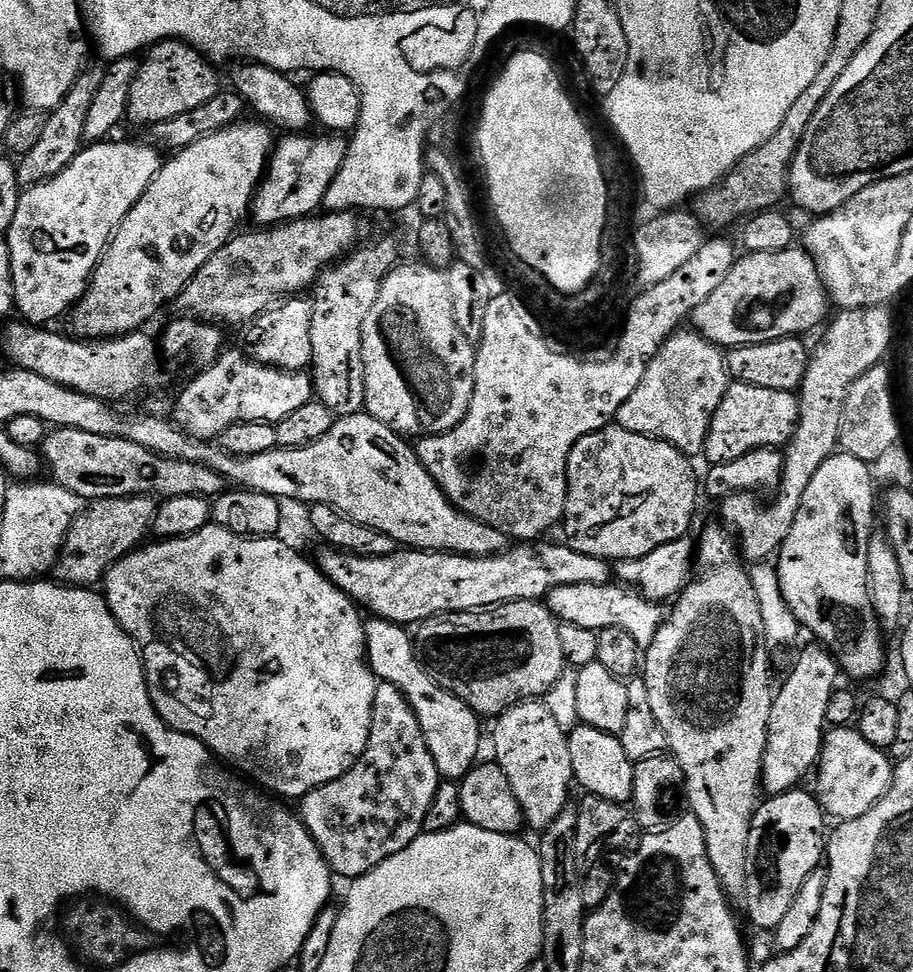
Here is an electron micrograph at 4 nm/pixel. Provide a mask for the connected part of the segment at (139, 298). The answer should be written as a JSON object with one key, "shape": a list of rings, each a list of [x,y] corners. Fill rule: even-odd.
{"shape":[[[237,122],[231,124],[229,128],[224,128],[221,132],[210,134],[206,138],[202,138],[198,142],[194,142],[188,148],[181,148],[175,153],[173,160],[165,159],[163,161],[160,173],[150,182],[150,186],[142,194],[140,201],[130,210],[130,214],[126,214],[126,218],[120,223],[120,229],[112,235],[112,240],[108,244],[108,249],[104,252],[104,257],[100,259],[100,264],[92,272],[92,279],[88,281],[88,290],[84,297],[75,305],[72,316],[72,329],[70,329],[73,337],[81,340],[106,340],[114,336],[126,336],[129,332],[134,332],[145,327],[144,323],[159,310],[163,304],[171,305],[179,296],[190,278],[194,278],[194,274],[198,274],[198,270],[202,270],[202,266],[206,266],[206,262],[210,262],[210,258],[214,258],[214,254],[218,254],[218,250],[222,250],[222,246],[227,244],[233,236],[237,235],[240,219],[249,215],[252,199],[256,197],[256,189],[260,187],[268,167],[269,159],[274,151],[274,139],[272,140],[272,132],[267,123],[256,122],[260,124],[244,124],[245,122]]]}

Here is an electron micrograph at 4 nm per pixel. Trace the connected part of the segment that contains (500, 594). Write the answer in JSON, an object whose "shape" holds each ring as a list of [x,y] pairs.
{"shape":[[[532,542],[527,546],[512,546],[499,556],[457,556],[443,550],[397,550],[394,554],[386,554],[382,558],[356,556],[352,552],[341,552],[338,548],[324,546],[321,547],[318,567],[333,586],[345,592],[361,609],[369,608],[373,617],[401,626],[416,626],[432,616],[442,616],[446,612],[472,612],[476,608],[489,608],[515,600],[543,601],[548,593],[558,586],[607,584],[613,579],[613,565],[603,556],[578,554],[578,550],[563,542],[544,543]]]}

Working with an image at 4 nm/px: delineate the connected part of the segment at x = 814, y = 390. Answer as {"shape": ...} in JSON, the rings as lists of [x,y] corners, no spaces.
{"shape":[[[888,306],[846,308],[831,317],[830,323],[823,329],[825,332],[820,345],[811,349],[806,378],[798,389],[800,421],[783,449],[784,479],[773,495],[777,496],[772,504],[764,504],[761,508],[756,492],[734,492],[723,501],[727,527],[738,537],[738,547],[745,561],[771,561],[786,542],[790,526],[794,526],[798,506],[802,506],[806,489],[814,474],[818,474],[818,466],[822,466],[822,462],[837,451],[850,386],[854,386],[854,382],[858,382],[858,378],[870,369],[881,367],[885,363],[884,355],[892,348],[890,309]]]}

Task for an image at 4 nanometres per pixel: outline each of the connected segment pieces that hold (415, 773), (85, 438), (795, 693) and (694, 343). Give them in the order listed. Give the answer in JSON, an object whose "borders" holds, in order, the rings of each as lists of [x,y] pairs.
{"borders":[[[[380,682],[374,694],[370,738],[362,758],[358,758],[358,762],[354,762],[354,766],[346,770],[342,778],[334,778],[334,782],[326,782],[307,792],[299,801],[298,815],[314,838],[318,850],[322,850],[333,873],[337,877],[345,876],[348,882],[355,882],[386,862],[386,858],[406,850],[410,842],[422,835],[426,810],[430,810],[430,802],[434,802],[434,794],[438,794],[441,783],[440,771],[438,766],[434,766],[430,746],[426,746],[422,726],[410,702],[400,693],[398,686]]],[[[73,428],[49,431],[42,445],[42,460],[47,471],[48,468],[52,471],[51,479],[66,490],[78,494],[84,502],[127,496],[169,500],[182,498],[182,494],[215,498],[226,488],[224,476],[210,470],[210,466],[166,458],[154,450],[146,450],[146,446],[138,446],[138,442],[106,438],[102,434],[86,434],[86,430]]],[[[812,642],[809,648],[804,648],[800,652],[800,657],[796,660],[796,665],[792,668],[792,673],[784,680],[784,685],[775,689],[772,698],[772,709],[770,710],[770,726],[767,734],[767,748],[764,755],[763,774],[761,783],[763,791],[767,795],[776,795],[793,791],[802,778],[806,777],[810,770],[815,769],[819,763],[822,745],[824,743],[827,720],[826,710],[830,706],[832,693],[837,691],[836,679],[842,676],[842,669],[836,663],[836,657],[819,642]]],[[[677,330],[668,337],[658,354],[646,366],[638,390],[622,402],[615,423],[634,434],[649,436],[673,444],[689,458],[704,451],[710,422],[726,398],[730,383],[725,353],[695,330]]]]}

